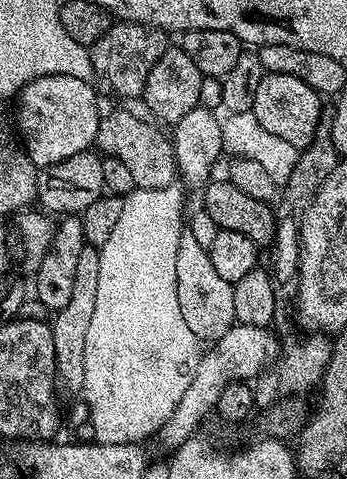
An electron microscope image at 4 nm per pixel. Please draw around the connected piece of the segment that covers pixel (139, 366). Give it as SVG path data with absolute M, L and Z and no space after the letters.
M172 183L166 185L164 189L140 189L126 194L123 206L121 207L121 216L117 219L109 239L99 249L99 258L101 259L101 275L97 278L97 299L93 303L93 319L89 322L89 331L85 335L85 363L83 364L83 401L87 404L86 416L91 421L96 432L95 441L98 444L105 443L143 443L148 439L154 438L158 434L169 415L173 415L173 407L181 401L181 395L185 393L185 387L193 379L193 375L199 366L201 356L201 341L189 331L188 324L181 317L180 308L177 305L177 276L176 260L177 247L181 237L185 232L185 213L183 215L183 193L178 189L178 184Z

